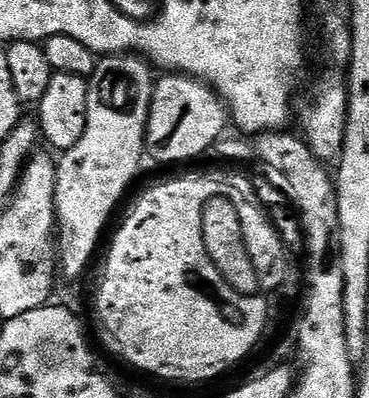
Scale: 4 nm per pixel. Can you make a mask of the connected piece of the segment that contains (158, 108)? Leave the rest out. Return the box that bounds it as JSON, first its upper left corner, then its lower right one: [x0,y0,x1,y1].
[146,74,228,164]

